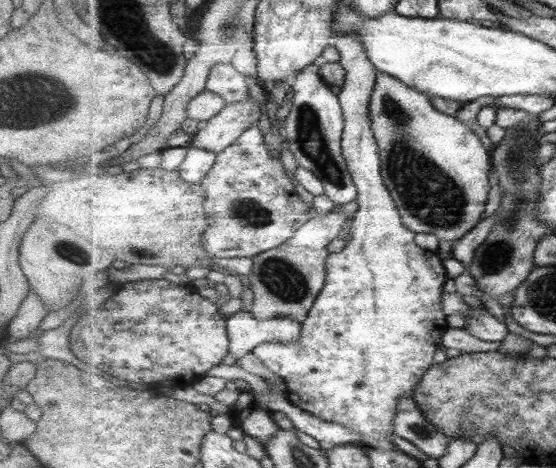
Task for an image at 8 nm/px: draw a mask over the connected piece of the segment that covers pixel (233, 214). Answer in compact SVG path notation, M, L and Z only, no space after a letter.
M257 125L246 130L232 146L218 155L207 178L201 182L208 193L205 206L210 214L203 246L204 250L214 257L254 260L258 255L288 243L288 240L313 217L312 208L298 196L280 159L272 157L266 148L265 138L266 135L262 134Z

